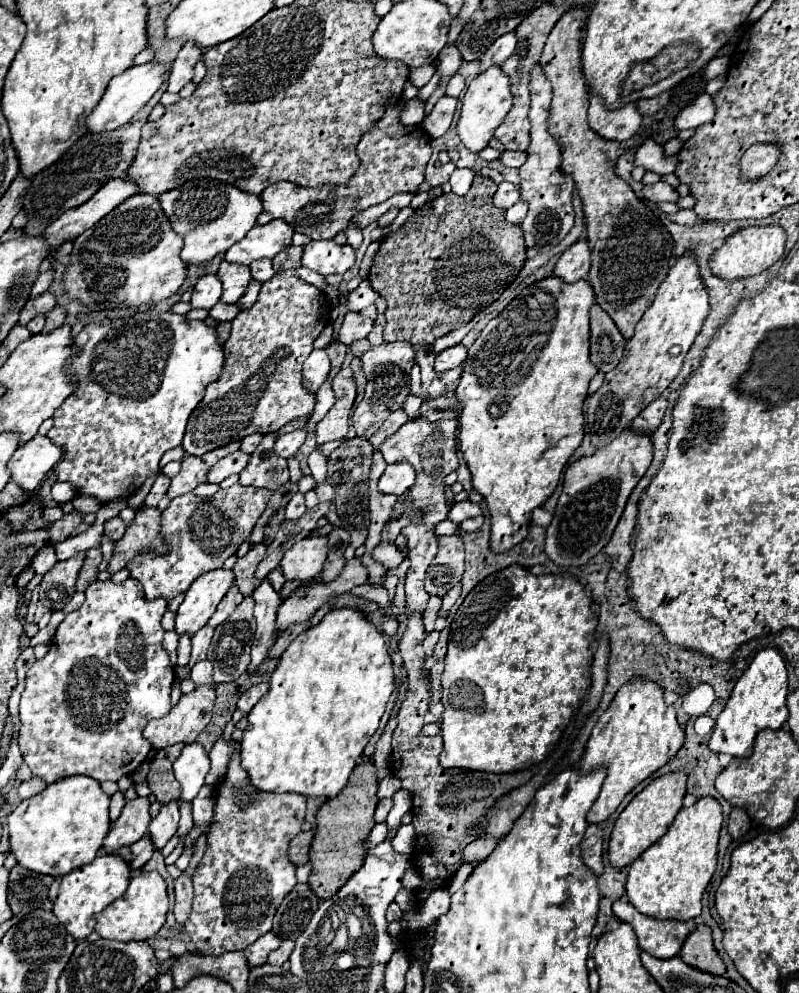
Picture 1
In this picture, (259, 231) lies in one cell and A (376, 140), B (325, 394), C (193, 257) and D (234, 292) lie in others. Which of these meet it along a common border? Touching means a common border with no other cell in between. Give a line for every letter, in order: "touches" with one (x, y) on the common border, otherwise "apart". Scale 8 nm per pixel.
A: touches (278, 218)
B: apart
C: touches (241, 239)
D: touches (237, 262)

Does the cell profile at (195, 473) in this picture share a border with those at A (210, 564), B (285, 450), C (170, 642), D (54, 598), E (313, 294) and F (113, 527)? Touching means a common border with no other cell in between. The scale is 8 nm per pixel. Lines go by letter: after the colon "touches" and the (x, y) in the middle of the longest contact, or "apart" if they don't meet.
A: touches (182, 494)
B: apart
C: apart
D: apart
E: touches (194, 455)
F: apart

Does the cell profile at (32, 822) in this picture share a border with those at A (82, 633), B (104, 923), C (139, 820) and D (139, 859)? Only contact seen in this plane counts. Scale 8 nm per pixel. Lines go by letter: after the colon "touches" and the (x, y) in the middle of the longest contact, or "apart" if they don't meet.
A: touches (76, 775)
B: apart
C: touches (105, 837)
D: apart

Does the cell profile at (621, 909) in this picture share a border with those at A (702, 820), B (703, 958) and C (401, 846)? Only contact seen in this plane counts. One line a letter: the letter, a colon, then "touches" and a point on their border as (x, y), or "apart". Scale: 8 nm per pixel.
A: touches (651, 916)
B: touches (683, 944)
C: apart

